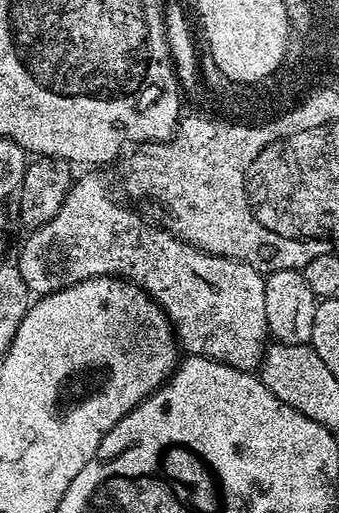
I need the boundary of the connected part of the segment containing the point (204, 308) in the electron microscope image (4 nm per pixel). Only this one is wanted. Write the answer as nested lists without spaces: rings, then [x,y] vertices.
[[[82,178],[73,183],[70,191],[66,193],[64,204],[48,224],[44,224],[38,230],[29,235],[30,238],[22,246],[22,251],[18,254],[16,265],[20,276],[24,276],[24,284],[29,288],[31,295],[41,296],[44,294],[55,294],[58,290],[68,288],[77,282],[83,282],[89,278],[99,276],[121,276],[142,287],[159,306],[166,312],[166,317],[172,323],[172,329],[177,341],[186,349],[185,353],[190,356],[201,356],[211,358],[213,362],[222,362],[225,366],[231,366],[243,372],[254,372],[262,365],[263,357],[268,349],[268,331],[266,328],[266,313],[264,312],[264,288],[266,279],[258,271],[253,270],[246,262],[236,262],[233,258],[217,258],[215,254],[205,254],[202,250],[195,249],[194,246],[187,245],[186,242],[179,241],[172,234],[163,232],[153,225],[147,224],[133,209],[125,210],[122,206],[117,206],[112,199],[106,198],[106,190],[102,187],[102,182],[98,178]]]

